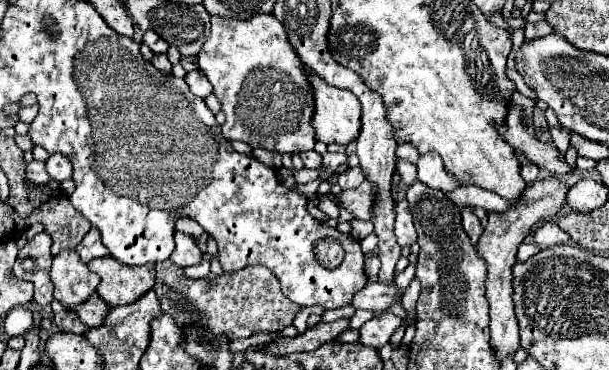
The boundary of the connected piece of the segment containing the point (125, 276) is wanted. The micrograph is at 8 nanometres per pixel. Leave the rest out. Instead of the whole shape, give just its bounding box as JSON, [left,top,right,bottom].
[88,255,156,307]

